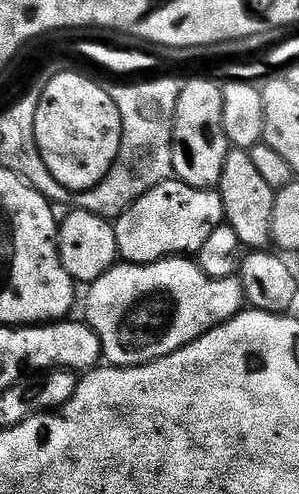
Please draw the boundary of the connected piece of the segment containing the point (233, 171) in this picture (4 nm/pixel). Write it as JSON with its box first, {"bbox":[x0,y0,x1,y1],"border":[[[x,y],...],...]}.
{"bbox":[218,149,276,251],"border":[[[229,149],[218,193],[224,205],[226,225],[234,228],[241,247],[249,251],[265,249],[272,242],[276,191],[270,188],[270,184],[266,184],[266,179],[258,173],[258,168],[254,168],[254,160],[250,160],[248,151]]]}

